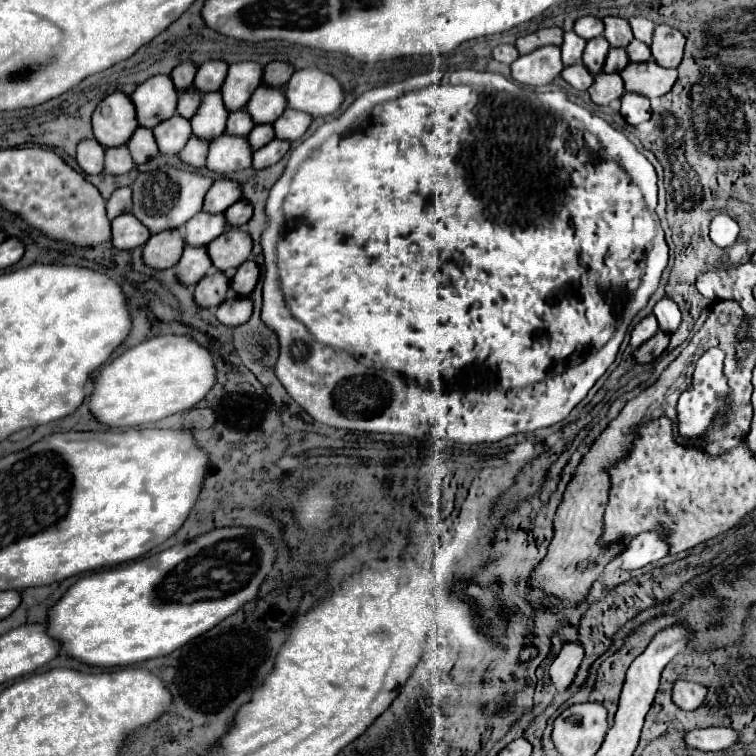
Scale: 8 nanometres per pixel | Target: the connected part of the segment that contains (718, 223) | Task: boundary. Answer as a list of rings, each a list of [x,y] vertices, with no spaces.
[[[722,213],[716,215],[710,223],[710,239],[714,241],[714,245],[718,247],[730,247],[734,245],[740,232],[738,223],[729,215]]]

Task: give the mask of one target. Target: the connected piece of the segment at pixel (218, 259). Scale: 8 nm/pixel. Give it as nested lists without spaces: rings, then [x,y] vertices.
[[[228,229],[208,245],[208,255],[218,271],[240,267],[248,261],[252,251],[252,239],[244,229]]]

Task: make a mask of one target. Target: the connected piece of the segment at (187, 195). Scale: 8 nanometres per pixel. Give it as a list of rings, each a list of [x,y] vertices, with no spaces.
[[[168,167],[152,173],[142,173],[132,183],[132,193],[134,193],[132,215],[140,219],[142,225],[146,225],[152,235],[168,229],[178,229],[202,209],[202,199],[210,189],[210,185],[212,185],[212,179],[206,179],[200,171]]]

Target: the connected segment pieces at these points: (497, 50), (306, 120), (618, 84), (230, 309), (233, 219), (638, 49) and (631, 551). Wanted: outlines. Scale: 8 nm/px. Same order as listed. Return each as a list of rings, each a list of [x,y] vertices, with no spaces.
[[[498,45],[498,47],[494,47],[492,57],[494,57],[496,61],[502,61],[502,63],[512,65],[512,63],[518,59],[518,49],[516,49],[514,45]]]
[[[286,109],[282,117],[272,125],[276,139],[286,139],[286,141],[296,141],[300,139],[310,125],[310,117],[302,115],[302,111],[290,111]]]
[[[598,73],[588,93],[596,105],[610,105],[624,95],[624,81],[618,73]]]
[[[230,291],[230,297],[226,297],[226,301],[214,311],[214,315],[226,327],[244,325],[250,319],[250,315],[252,315],[252,301],[248,297],[246,299],[238,299]]]
[[[240,199],[240,201],[236,201],[230,209],[226,209],[224,217],[226,217],[226,223],[228,223],[230,227],[242,227],[242,225],[246,225],[246,223],[250,221],[250,217],[252,217],[252,207],[250,207],[244,199]]]
[[[634,39],[626,47],[626,53],[628,53],[628,57],[630,57],[632,63],[646,63],[650,59],[650,49],[642,41],[638,41],[638,39]]]
[[[646,531],[636,535],[628,547],[620,555],[620,569],[634,571],[642,569],[652,561],[660,561],[664,555],[668,555],[670,545],[662,541],[658,531]]]

